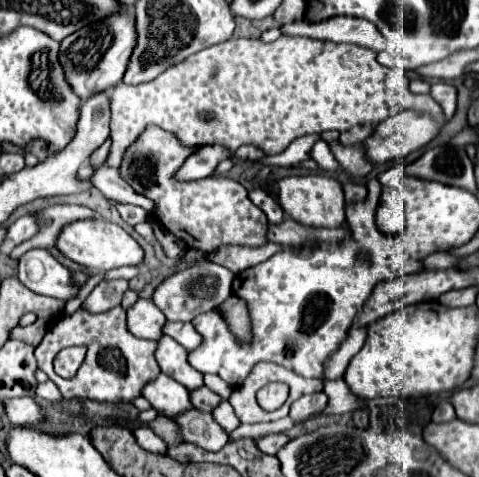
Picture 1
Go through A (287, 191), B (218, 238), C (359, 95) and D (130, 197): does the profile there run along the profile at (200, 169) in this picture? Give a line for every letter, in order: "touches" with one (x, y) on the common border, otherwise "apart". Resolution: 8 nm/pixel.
A: apart
B: touches (190, 180)
C: touches (217, 143)
D: apart

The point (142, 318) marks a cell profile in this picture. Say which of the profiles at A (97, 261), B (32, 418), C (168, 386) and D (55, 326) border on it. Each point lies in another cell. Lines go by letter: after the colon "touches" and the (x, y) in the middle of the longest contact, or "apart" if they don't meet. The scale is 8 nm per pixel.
A: apart
B: apart
C: apart
D: touches (132, 333)

